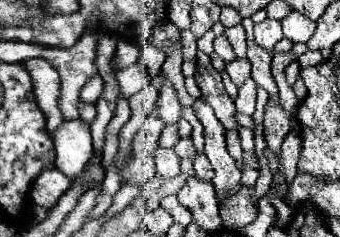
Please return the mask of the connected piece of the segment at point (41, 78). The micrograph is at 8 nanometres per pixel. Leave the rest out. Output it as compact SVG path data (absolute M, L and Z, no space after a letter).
M27 60L26 68L30 70L32 82L34 82L34 94L38 100L40 110L44 112L48 126L46 126L48 134L54 137L56 129L64 121L62 112L58 108L58 100L60 100L60 74L56 72L56 68L42 60Z

